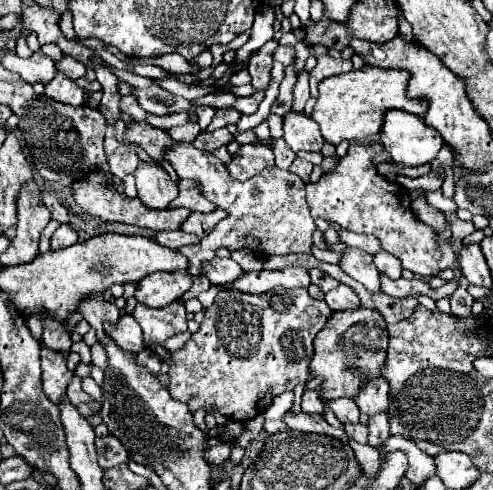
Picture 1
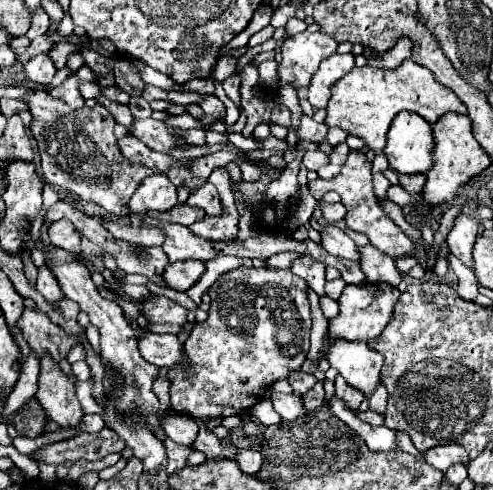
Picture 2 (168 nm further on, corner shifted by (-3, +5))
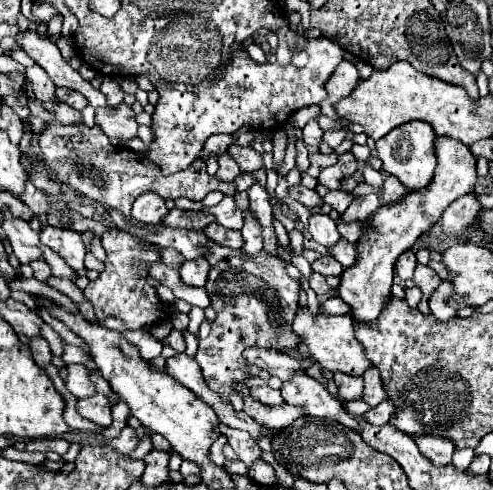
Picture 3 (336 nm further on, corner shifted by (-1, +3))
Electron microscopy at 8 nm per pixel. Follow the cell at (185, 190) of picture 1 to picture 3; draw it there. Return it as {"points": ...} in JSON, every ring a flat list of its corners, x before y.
{"points":[[224,196,224,200,204,212,210,212,216,216,216,222,222,224,224,228,234,228,234,230,240,230,242,228,242,214,240,210,234,206,234,198,232,196]]}

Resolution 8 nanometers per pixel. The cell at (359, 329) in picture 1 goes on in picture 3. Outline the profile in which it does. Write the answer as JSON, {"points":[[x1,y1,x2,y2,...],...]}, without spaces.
{"points":[[446,136,436,138,436,156,438,156,438,168,436,176,430,182,428,188,408,192,402,200,394,204,382,204,380,210,376,210,372,216,368,216,368,230,362,232,360,240,356,242,358,258,354,266,346,268,340,276,340,298,352,306,354,320,366,320,372,322,380,316,382,308,390,300,390,286,394,278,394,262,398,256,412,248,416,238,424,234,430,226,434,226,444,208,452,204,452,200,464,196,468,188,474,188,476,184,476,158,468,150,468,146,460,144,458,140,448,140]]}

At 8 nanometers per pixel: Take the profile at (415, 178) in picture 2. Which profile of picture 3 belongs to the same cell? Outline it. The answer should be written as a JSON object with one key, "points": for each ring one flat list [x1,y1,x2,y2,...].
{"points":[[386,176,384,184,380,186,380,194,382,194,382,202,384,202,384,204,390,204,390,202,396,202,396,200,400,200,402,196,406,196,406,194,408,194,408,188,402,186,398,178]]}

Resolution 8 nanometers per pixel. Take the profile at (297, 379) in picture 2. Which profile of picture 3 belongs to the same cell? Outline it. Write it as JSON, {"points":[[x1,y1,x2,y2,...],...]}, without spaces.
{"points":[[250,346,250,348,246,348,242,352,242,356,250,364,254,364,254,366,266,370,266,372,270,372,272,376,278,376,280,380,286,380,288,376,292,376,292,372,300,370,300,362,298,360,294,360,294,358,290,358,286,354,280,354,276,350,266,350,266,348]]}

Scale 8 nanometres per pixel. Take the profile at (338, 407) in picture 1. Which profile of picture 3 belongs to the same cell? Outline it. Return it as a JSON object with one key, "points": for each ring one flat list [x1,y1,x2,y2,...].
{"points":[[334,372,334,382,338,386,338,392,344,400,358,400,362,398,364,380,362,376,346,376,342,372]]}

